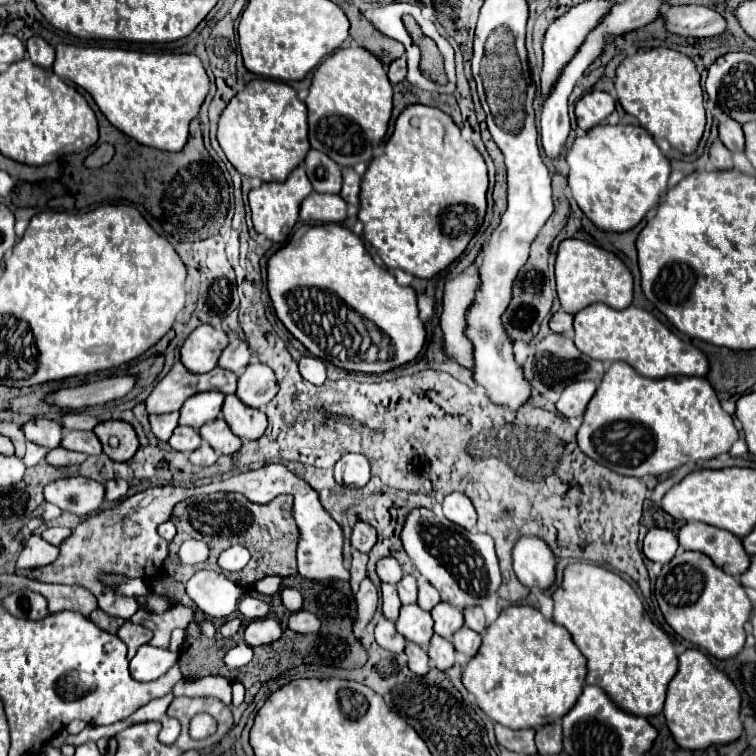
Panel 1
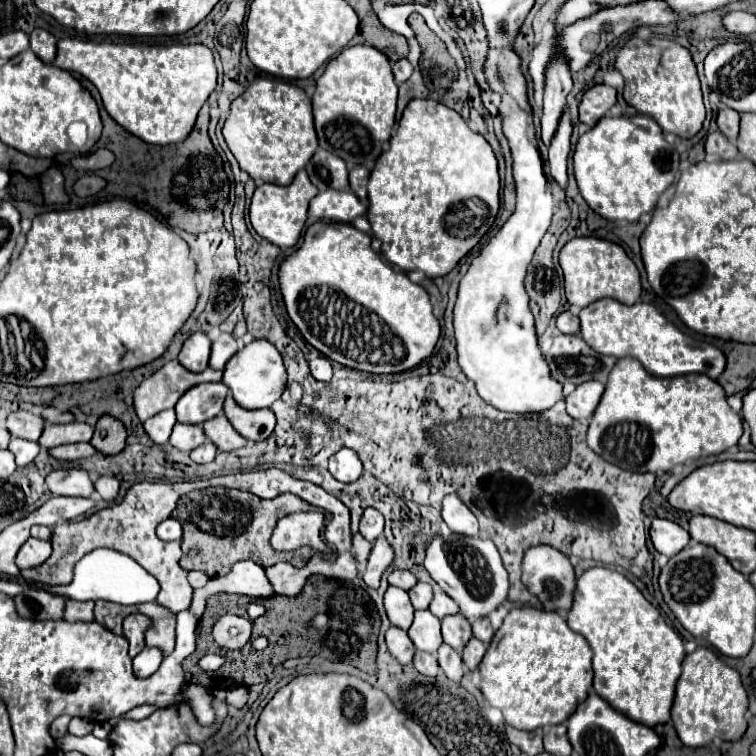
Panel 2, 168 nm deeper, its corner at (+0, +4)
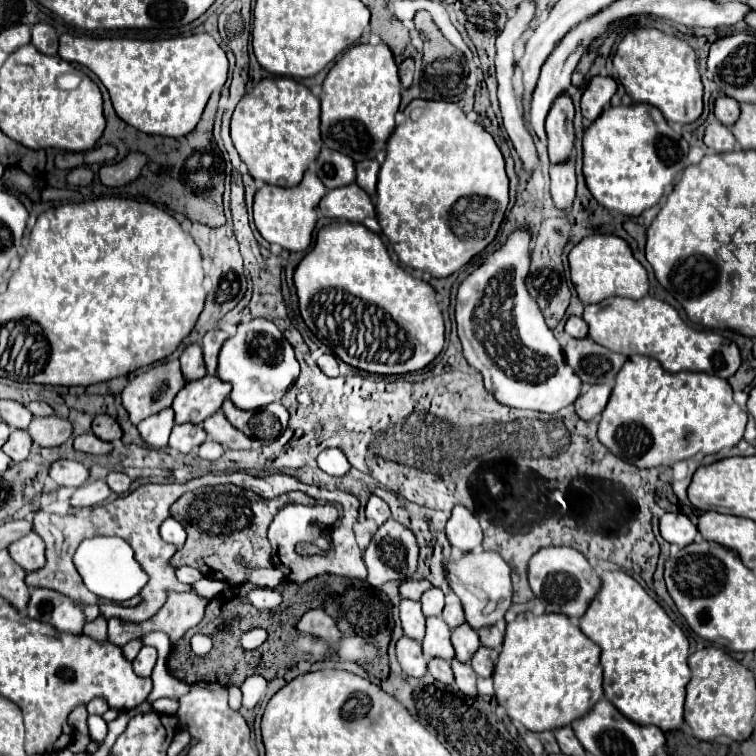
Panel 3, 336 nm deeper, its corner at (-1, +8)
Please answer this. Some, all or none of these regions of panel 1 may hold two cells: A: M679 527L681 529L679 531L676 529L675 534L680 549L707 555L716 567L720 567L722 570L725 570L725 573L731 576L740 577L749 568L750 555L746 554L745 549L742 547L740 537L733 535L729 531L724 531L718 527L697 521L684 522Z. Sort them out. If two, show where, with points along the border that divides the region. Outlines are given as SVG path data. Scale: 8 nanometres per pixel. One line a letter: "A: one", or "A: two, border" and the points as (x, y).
A: one

